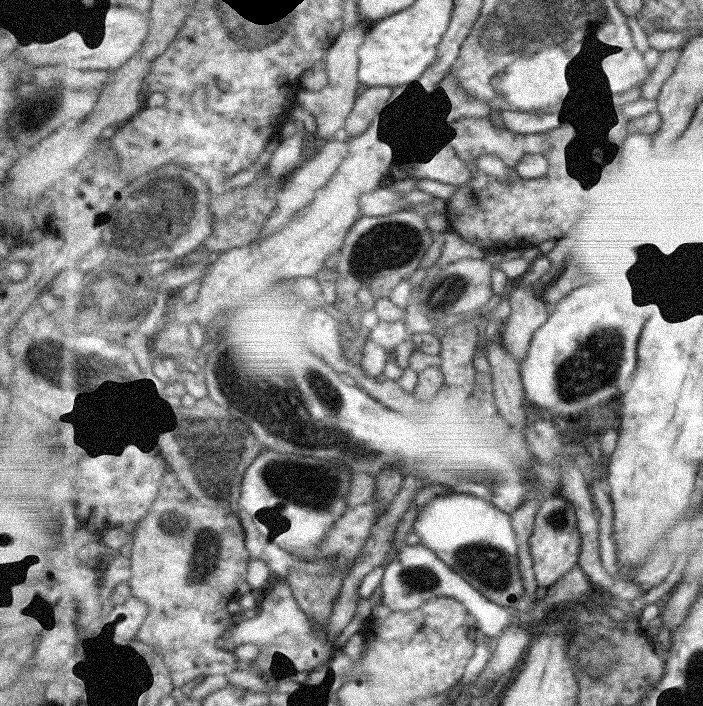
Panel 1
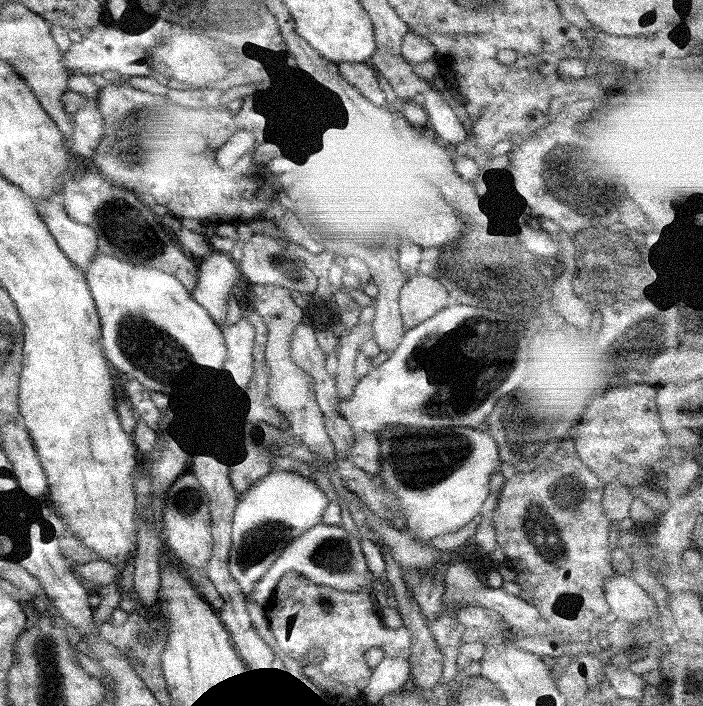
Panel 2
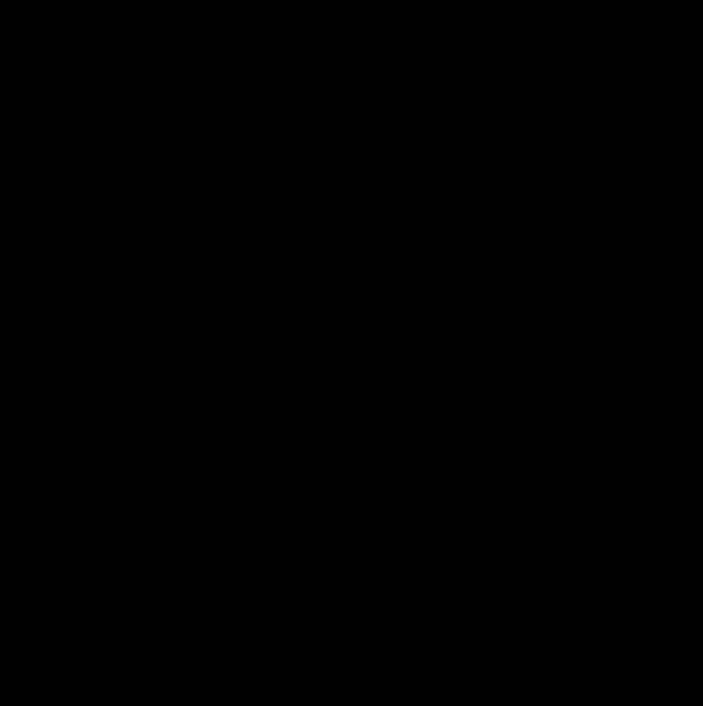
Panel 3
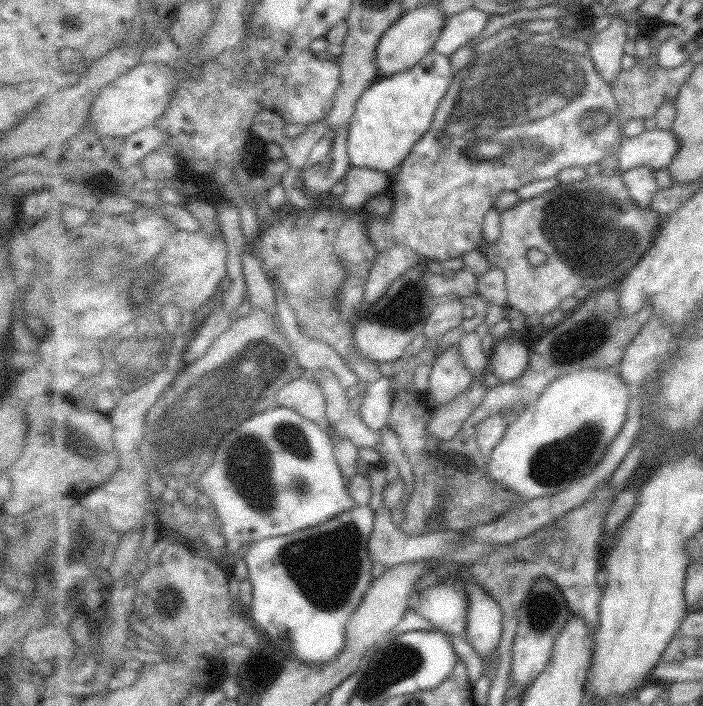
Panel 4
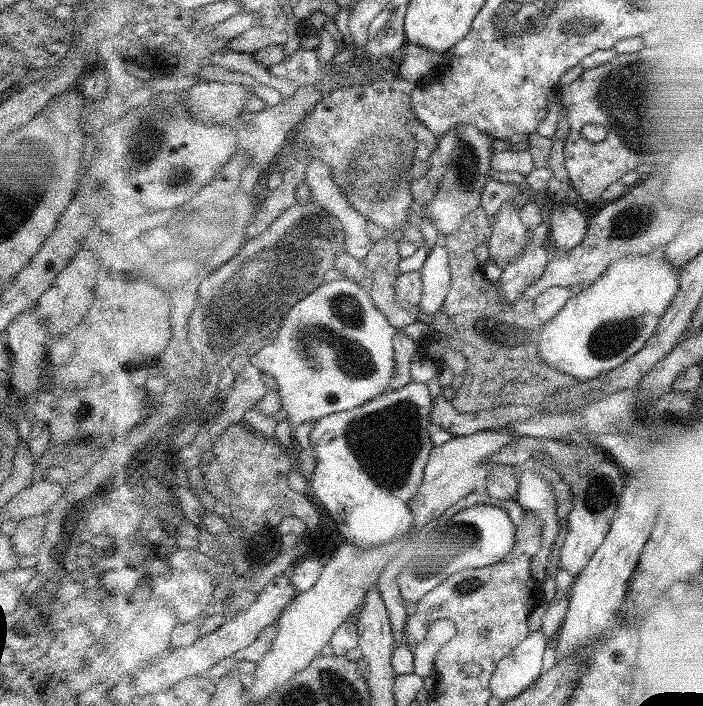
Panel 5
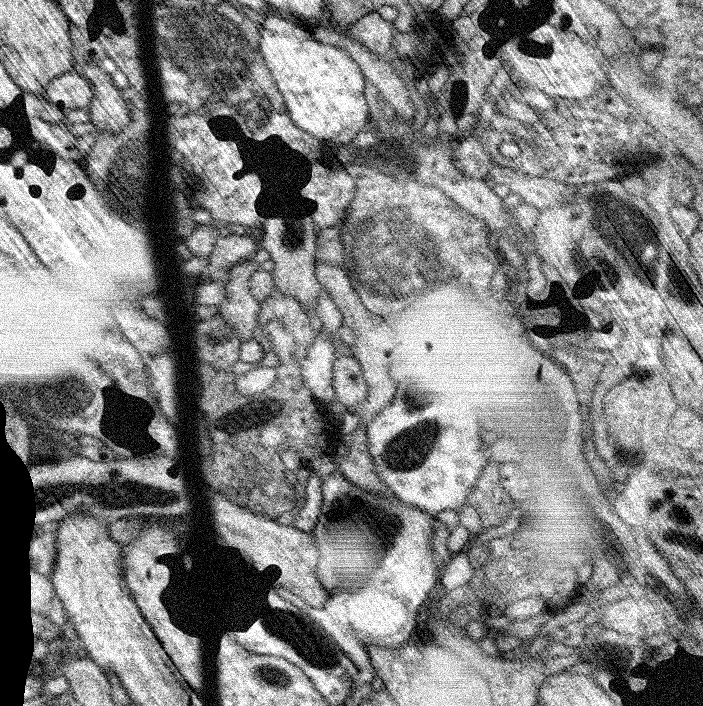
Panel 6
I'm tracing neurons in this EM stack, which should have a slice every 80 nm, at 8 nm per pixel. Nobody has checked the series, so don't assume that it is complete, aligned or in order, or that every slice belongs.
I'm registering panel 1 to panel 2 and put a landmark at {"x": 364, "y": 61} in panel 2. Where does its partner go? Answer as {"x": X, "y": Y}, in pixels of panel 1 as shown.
{"x": 368, "y": 88}

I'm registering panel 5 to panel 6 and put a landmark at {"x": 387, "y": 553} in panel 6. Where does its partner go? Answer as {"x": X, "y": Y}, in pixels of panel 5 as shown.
{"x": 364, "y": 464}

